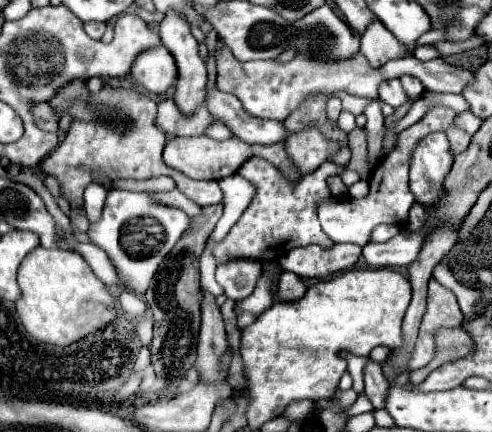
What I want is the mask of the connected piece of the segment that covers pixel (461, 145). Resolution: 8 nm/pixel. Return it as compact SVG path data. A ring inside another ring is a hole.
M432 108L418 124L406 128L400 132L398 136L398 142L396 142L396 148L390 152L390 156L382 158L372 174L372 180L370 180L370 194L362 200L342 200L342 206L340 206L340 200L336 198L324 198L318 202L316 206L316 212L318 212L318 218L320 218L320 224L322 224L322 230L338 244L338 242L350 242L350 244L356 244L356 246L366 246L368 240L370 240L370 232L372 228L376 228L378 224L404 224L406 222L406 216L408 216L408 210L410 206L414 204L414 196L408 188L408 166L410 166L410 156L412 156L412 150L418 146L418 142L422 138L426 138L430 132L444 132L454 148L454 154L460 154L462 150L466 150L468 142L470 142L470 136L458 128L452 126L452 120L454 120L456 112L450 110L450 108Z

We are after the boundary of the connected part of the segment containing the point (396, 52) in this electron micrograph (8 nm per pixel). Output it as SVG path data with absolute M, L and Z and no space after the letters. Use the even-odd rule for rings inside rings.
M374 20L374 22L366 28L366 32L362 34L362 38L360 38L360 52L362 52L366 58L370 58L370 61L377 61L377 64L373 64L373 66L378 66L379 61L380 63L385 63L384 59L400 58L402 51L405 51L406 55L406 47L400 44L400 42L386 30L386 26L382 26L378 20Z

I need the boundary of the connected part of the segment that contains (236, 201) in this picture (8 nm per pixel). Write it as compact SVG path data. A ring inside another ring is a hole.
M238 173L220 179L218 184L224 192L224 216L220 218L218 226L210 234L210 240L214 240L214 242L222 240L228 234L228 230L238 222L238 218L248 208L250 200L254 196L254 186Z

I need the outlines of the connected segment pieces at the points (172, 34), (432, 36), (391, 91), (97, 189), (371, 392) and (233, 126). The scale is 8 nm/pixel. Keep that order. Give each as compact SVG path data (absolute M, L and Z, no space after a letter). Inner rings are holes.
M174 10L166 12L166 18L160 24L160 42L168 48L168 52L174 56L176 60L176 68L178 68L178 78L174 84L174 102L180 108L182 114L192 116L206 98L206 82L208 82L208 74L206 74L206 64L198 54L198 42L190 32L190 26L186 24L186 20L178 18L178 14Z
M432 29L426 33L424 33L418 40L417 46L433 44L439 41L446 41L446 30L437 30Z
M386 80L380 84L380 100L390 104L392 108L398 108L406 102L406 92L400 84L400 80Z
M90 184L86 188L86 192L84 192L84 210L86 210L86 216L88 216L90 224L94 224L100 218L106 194L108 194L108 190L100 184Z
M368 360L364 366L364 382L366 382L366 396L374 404L374 408L384 408L384 398L388 390L388 380L382 376L380 370L374 370L374 360Z
M212 88L208 92L206 108L216 122L230 128L230 132L236 138L244 140L246 144L268 146L268 144L276 144L276 142L282 142L288 138L288 132L286 132L282 122L262 120L262 118L250 116L242 108L242 104L236 96L220 92L218 88Z

